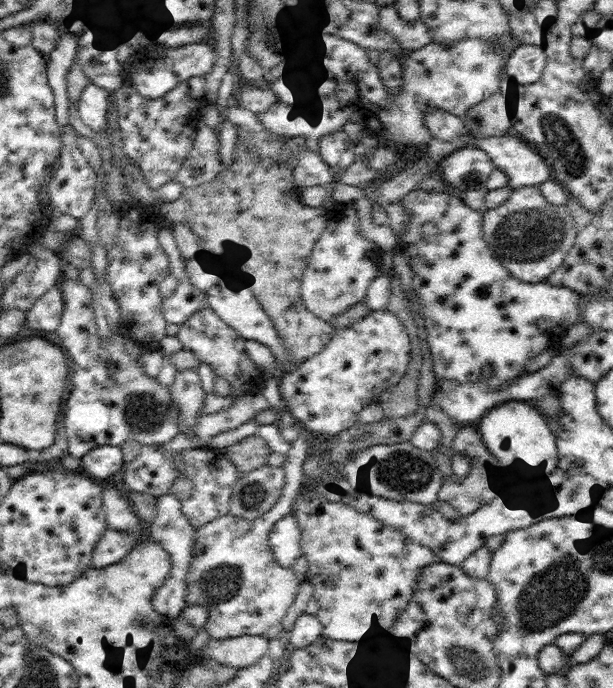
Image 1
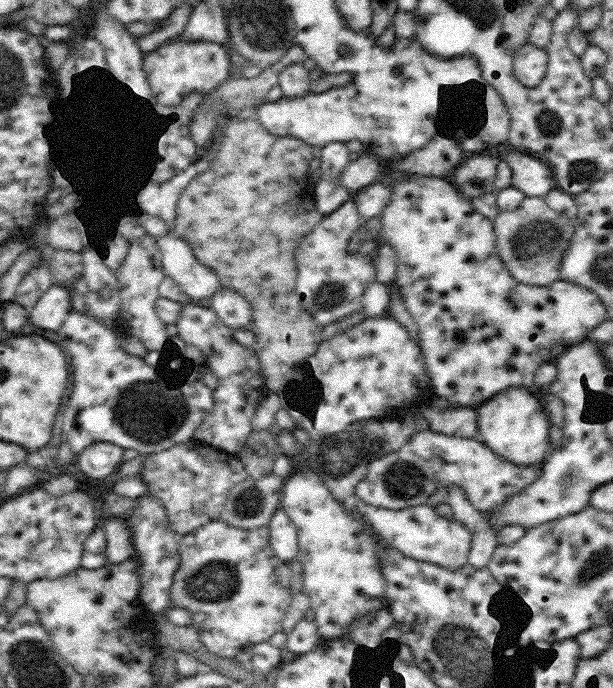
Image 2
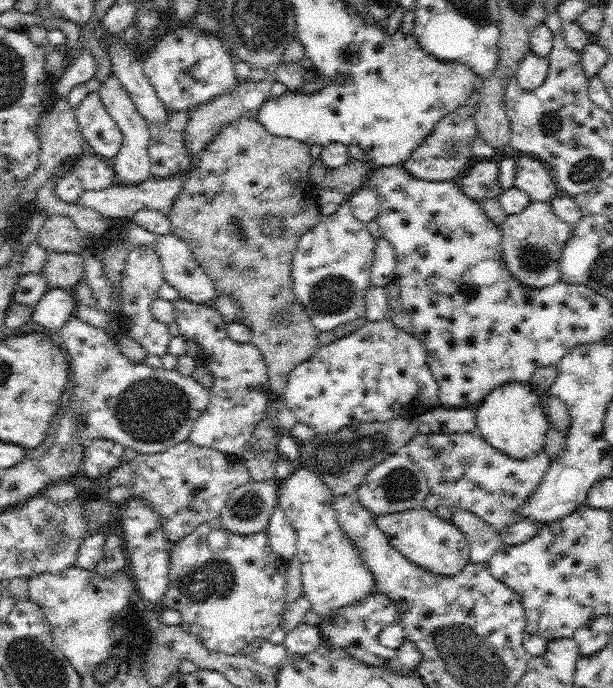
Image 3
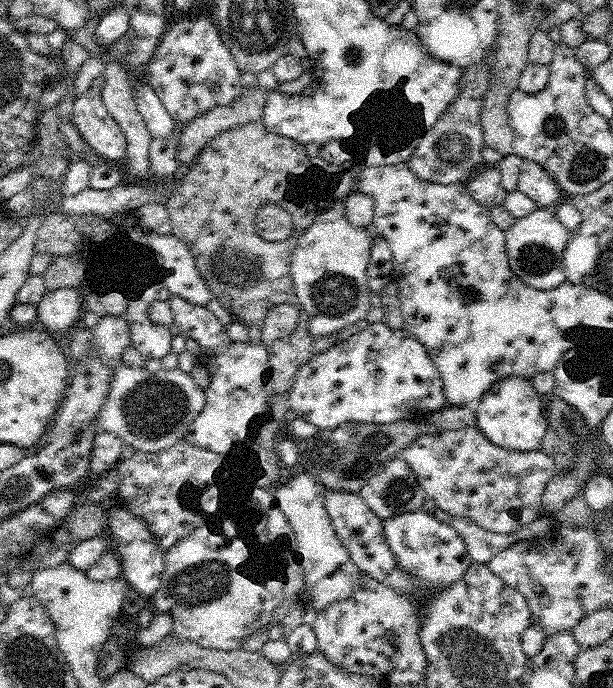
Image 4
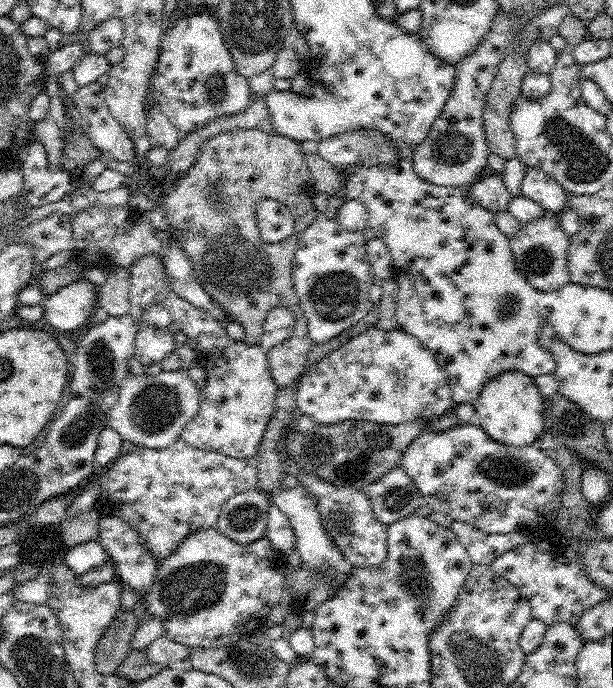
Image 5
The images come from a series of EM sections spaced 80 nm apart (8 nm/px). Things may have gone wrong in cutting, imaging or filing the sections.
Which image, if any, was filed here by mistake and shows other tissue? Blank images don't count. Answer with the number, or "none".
none

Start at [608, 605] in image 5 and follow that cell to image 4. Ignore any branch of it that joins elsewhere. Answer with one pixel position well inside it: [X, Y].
[598, 628]

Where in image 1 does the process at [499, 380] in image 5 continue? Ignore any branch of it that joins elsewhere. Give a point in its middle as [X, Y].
[517, 435]

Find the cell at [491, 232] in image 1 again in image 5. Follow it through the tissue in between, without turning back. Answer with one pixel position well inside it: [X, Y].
[541, 251]

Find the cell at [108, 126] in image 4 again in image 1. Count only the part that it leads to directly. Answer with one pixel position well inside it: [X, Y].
[93, 104]

